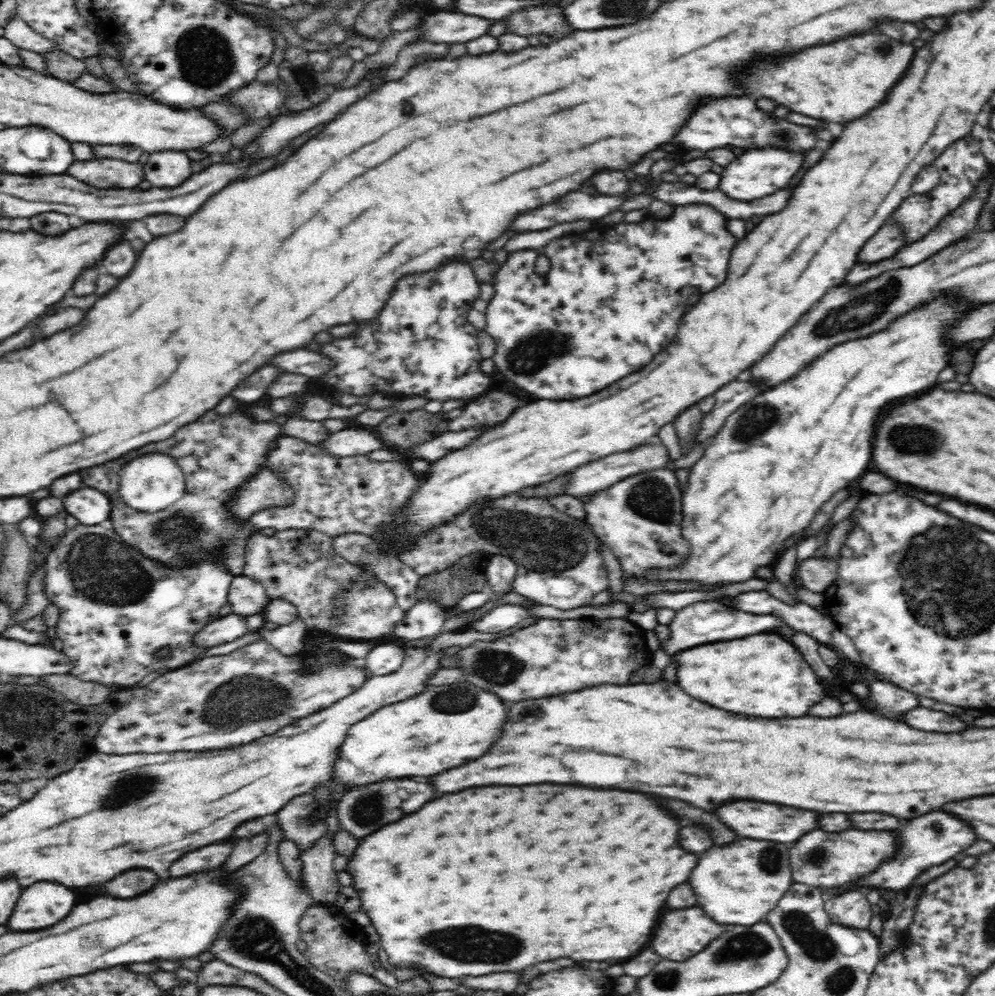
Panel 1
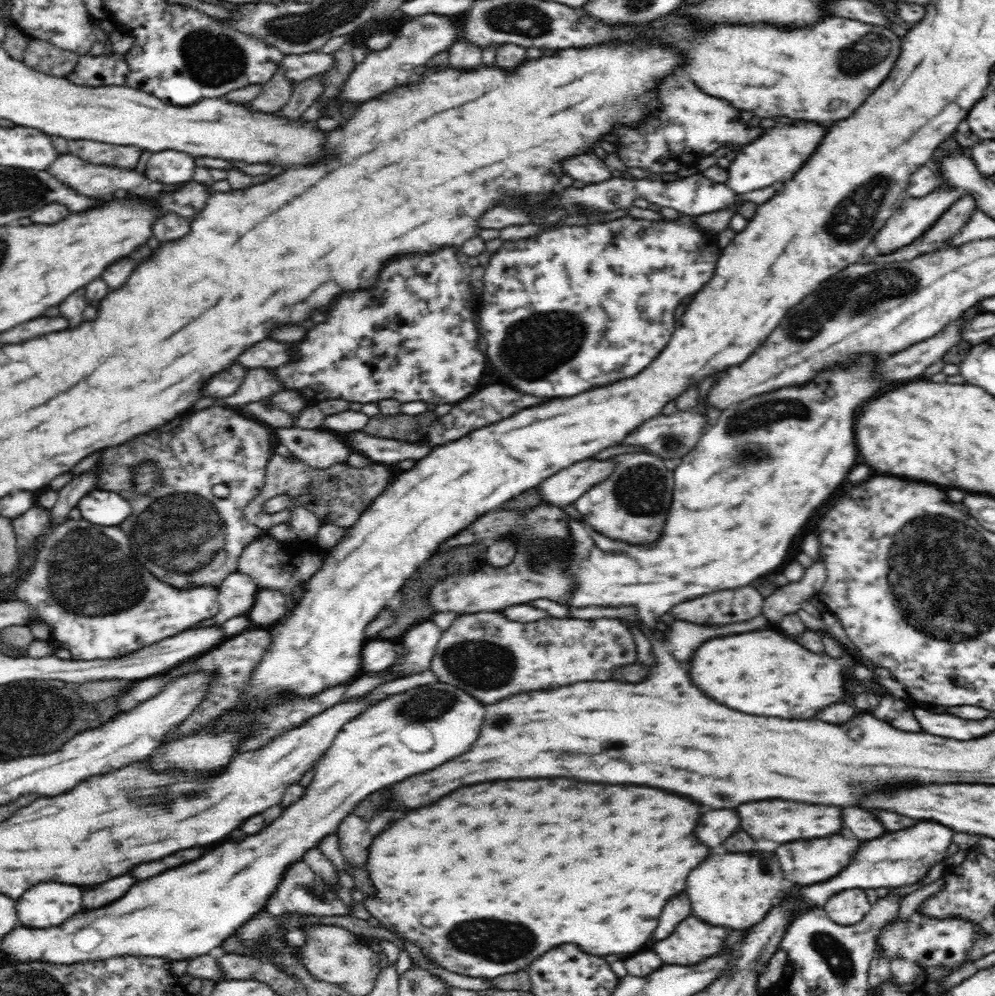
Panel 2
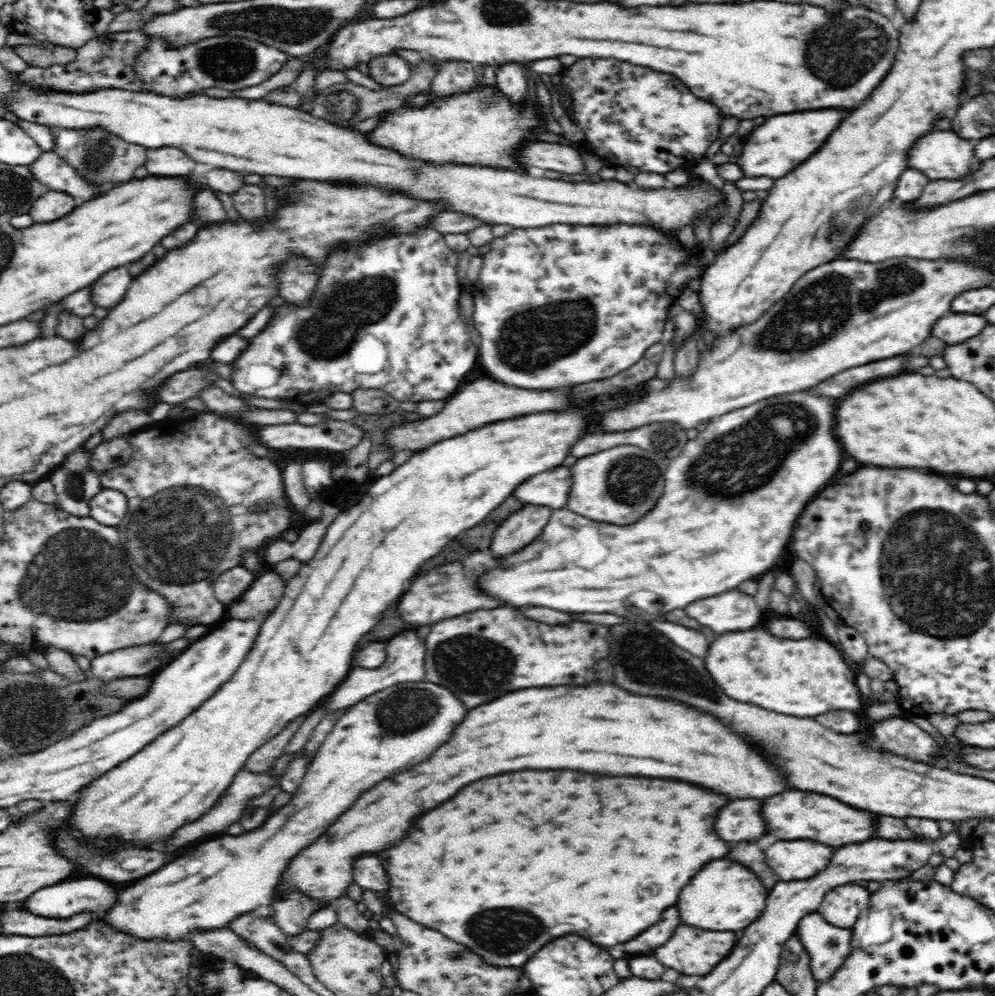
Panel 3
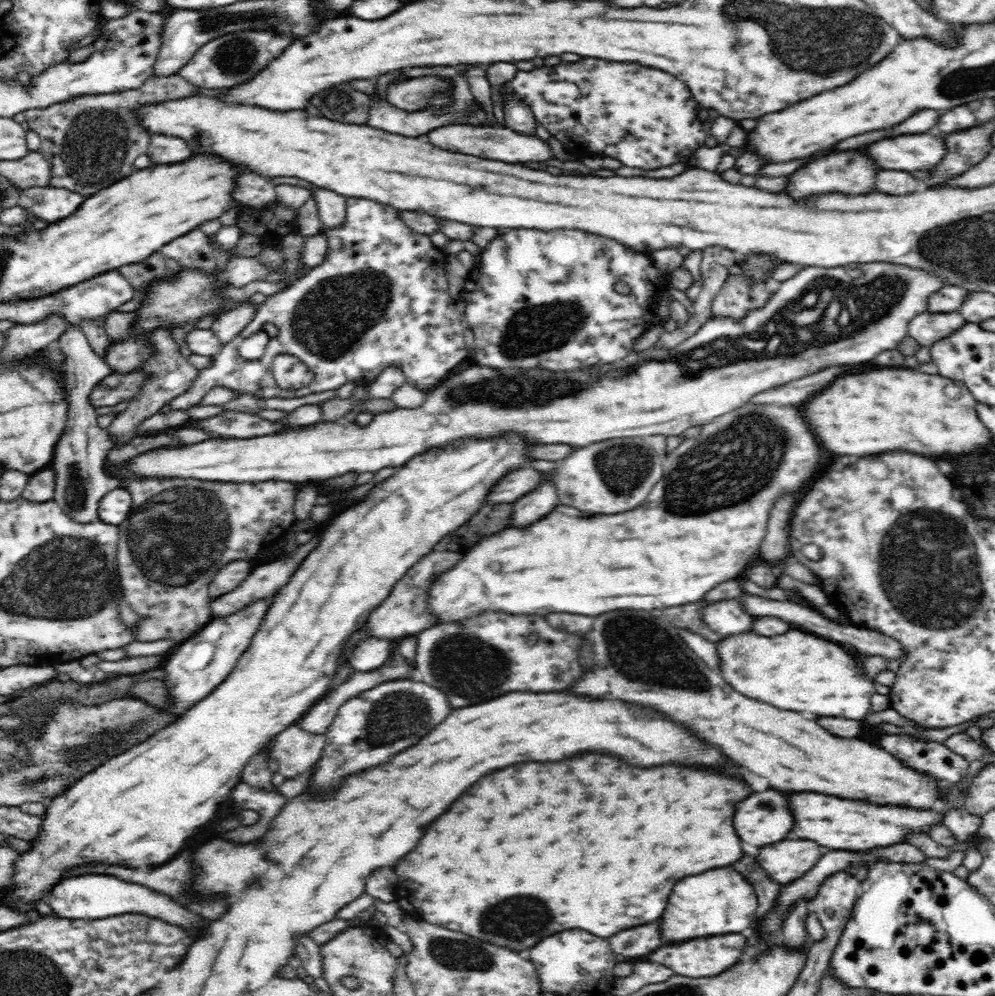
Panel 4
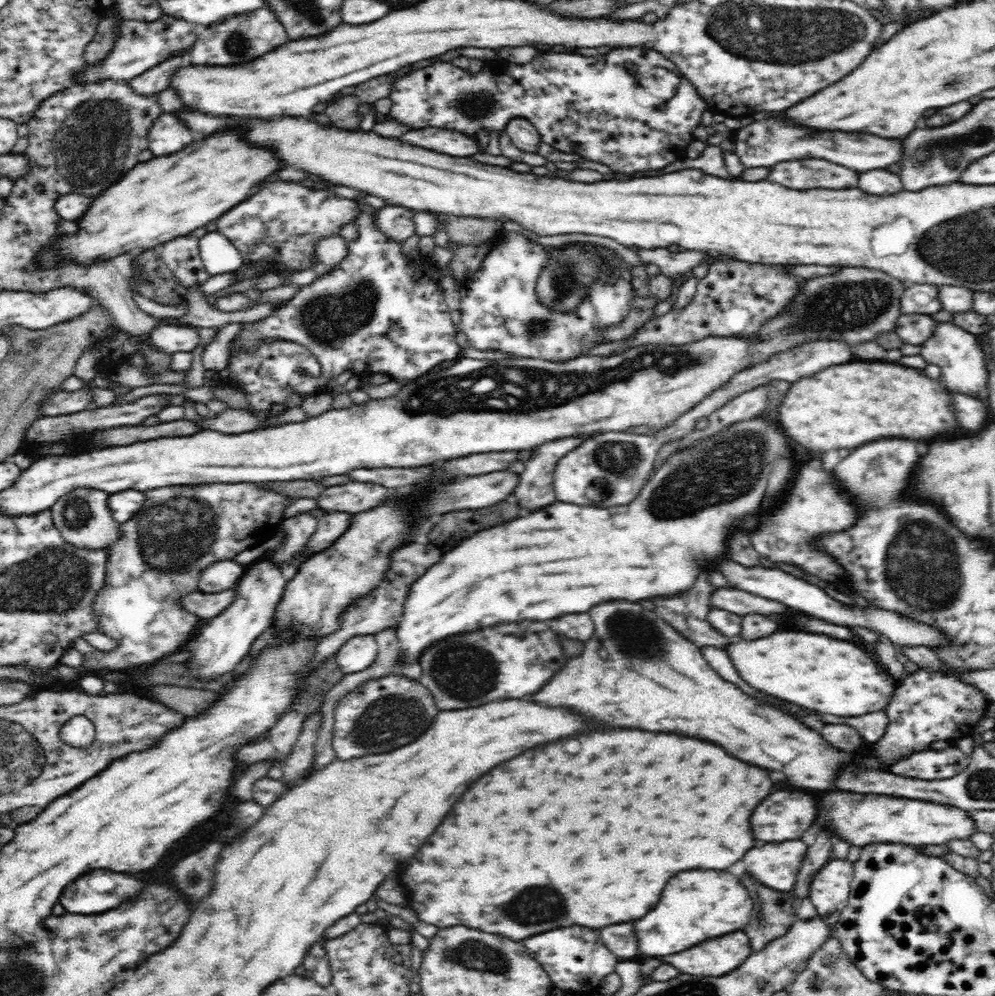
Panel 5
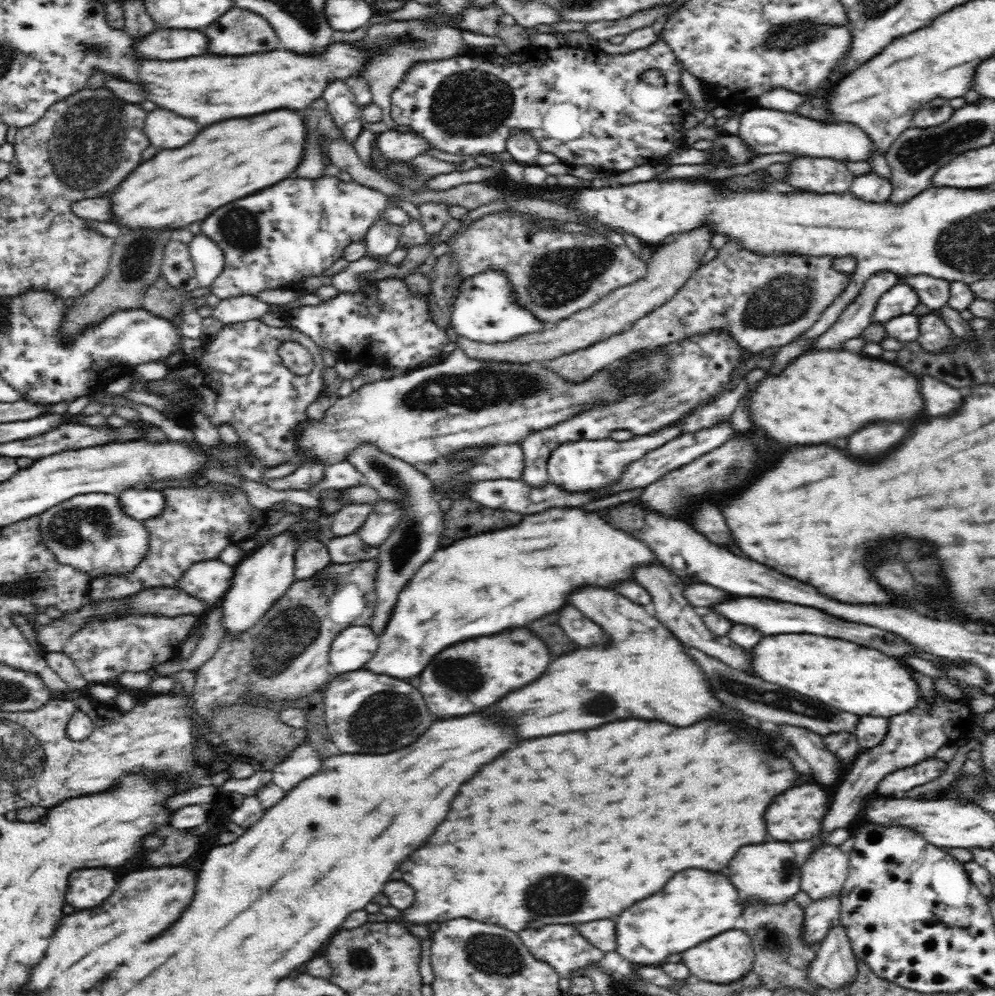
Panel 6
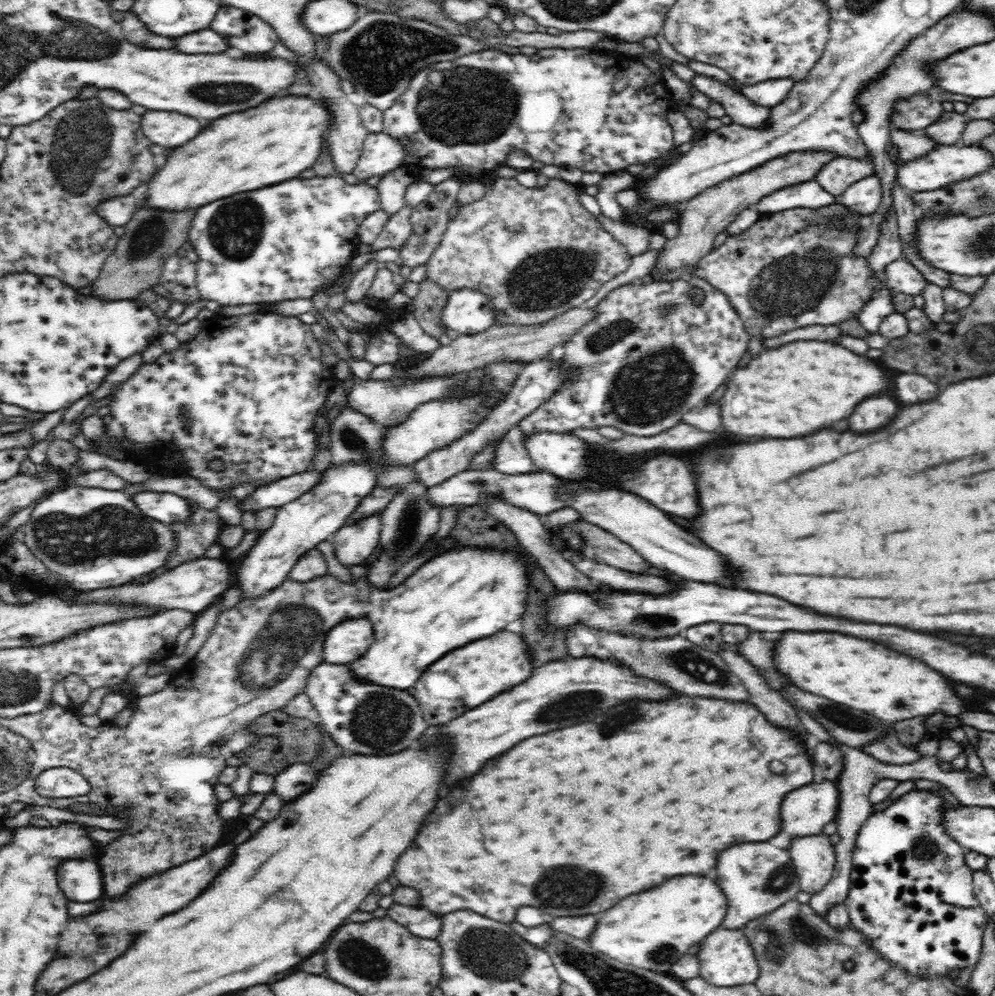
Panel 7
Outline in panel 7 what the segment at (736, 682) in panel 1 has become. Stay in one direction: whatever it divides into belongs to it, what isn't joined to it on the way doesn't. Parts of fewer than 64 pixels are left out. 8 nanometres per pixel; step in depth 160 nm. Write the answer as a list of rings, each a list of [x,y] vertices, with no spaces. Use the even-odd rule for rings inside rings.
[[[786,632],[776,640],[774,666],[798,688],[870,712],[886,722],[900,722],[936,712],[957,717],[970,709],[969,702],[956,696],[948,686],[948,680],[924,662],[888,650],[872,640],[860,640],[846,634]]]

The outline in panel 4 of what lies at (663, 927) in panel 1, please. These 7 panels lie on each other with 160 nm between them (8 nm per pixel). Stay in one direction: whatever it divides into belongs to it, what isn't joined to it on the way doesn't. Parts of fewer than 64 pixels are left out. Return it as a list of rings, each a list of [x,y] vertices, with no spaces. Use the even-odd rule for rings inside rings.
[[[738,933],[726,934],[726,936],[708,936],[708,938],[688,940],[688,942],[682,942],[682,944],[668,944],[668,946],[660,946],[654,954],[648,956],[648,960],[664,964],[680,976],[693,979],[713,977],[738,963],[740,954],[744,952],[744,948],[748,944],[747,938],[748,933]]]

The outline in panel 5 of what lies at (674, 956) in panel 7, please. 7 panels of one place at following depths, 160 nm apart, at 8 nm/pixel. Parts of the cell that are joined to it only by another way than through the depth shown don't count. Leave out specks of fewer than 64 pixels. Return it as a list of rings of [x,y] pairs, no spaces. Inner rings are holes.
[[[690,870],[674,876],[654,910],[642,920],[634,920],[634,928],[640,940],[640,952],[648,956],[668,956],[692,948],[708,938],[716,938],[728,932],[742,931],[750,922],[752,898],[742,882],[728,872]]]

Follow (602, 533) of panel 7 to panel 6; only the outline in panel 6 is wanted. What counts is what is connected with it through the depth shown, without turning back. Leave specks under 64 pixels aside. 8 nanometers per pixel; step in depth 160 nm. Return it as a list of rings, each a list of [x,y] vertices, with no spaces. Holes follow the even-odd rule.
[[[650,566],[650,568],[638,568],[636,572],[636,580],[640,586],[644,586],[650,596],[652,596],[652,606],[654,606],[654,614],[658,620],[662,621],[670,631],[675,634],[675,637],[684,644],[686,647],[696,648],[702,650],[707,655],[713,656],[718,660],[722,660],[724,664],[732,666],[732,668],[742,668],[748,674],[750,672],[750,656],[746,652],[740,650],[738,644],[730,642],[728,636],[714,636],[712,632],[706,630],[700,614],[696,614],[696,608],[684,598],[684,588],[686,584],[682,582],[682,578],[674,576],[672,572],[668,572],[666,568],[658,568],[658,566]],[[656,592],[656,594],[654,594]]]

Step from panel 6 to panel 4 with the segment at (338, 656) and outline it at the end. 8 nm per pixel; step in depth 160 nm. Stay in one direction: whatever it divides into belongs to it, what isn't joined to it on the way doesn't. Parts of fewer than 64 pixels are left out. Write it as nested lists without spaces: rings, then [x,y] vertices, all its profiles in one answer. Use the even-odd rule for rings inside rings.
[[[368,637],[368,640],[360,642],[356,650],[350,656],[350,664],[354,670],[364,673],[383,667],[390,656],[390,642],[378,637]]]

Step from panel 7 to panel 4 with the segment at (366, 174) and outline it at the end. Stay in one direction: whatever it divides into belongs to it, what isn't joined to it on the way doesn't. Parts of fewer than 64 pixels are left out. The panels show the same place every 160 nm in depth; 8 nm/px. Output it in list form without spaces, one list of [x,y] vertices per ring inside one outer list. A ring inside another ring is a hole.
[[[442,126],[426,134],[428,140],[440,148],[446,148],[450,152],[464,152],[488,160],[504,160],[504,162],[546,162],[552,160],[550,144],[544,142],[538,136],[522,136],[514,130],[506,128],[492,128],[492,126]]]

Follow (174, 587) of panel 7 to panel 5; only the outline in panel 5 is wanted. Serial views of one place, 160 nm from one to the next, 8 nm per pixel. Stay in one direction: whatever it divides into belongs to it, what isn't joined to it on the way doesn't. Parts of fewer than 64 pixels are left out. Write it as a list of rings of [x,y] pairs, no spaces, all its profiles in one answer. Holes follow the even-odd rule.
[[[235,560],[218,561],[203,572],[199,580],[199,588],[201,592],[216,593],[236,587],[237,582],[246,572],[246,568],[246,565]]]

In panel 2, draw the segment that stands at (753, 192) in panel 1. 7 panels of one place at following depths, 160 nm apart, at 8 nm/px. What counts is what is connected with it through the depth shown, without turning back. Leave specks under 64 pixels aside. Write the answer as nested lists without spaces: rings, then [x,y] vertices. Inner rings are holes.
[[[800,122],[796,126],[768,130],[754,144],[744,146],[742,152],[734,158],[734,162],[728,168],[726,186],[741,195],[744,192],[768,188],[774,182],[790,180],[800,170],[800,166],[814,154],[820,140],[824,138],[824,134],[826,134],[826,130],[812,122]]]

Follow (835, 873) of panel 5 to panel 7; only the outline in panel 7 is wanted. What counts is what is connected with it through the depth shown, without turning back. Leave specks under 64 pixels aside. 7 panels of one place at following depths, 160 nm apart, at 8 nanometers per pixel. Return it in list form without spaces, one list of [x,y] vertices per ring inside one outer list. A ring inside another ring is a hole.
[[[829,837],[796,838],[792,840],[790,856],[796,866],[801,891],[816,894],[832,880],[836,853]]]

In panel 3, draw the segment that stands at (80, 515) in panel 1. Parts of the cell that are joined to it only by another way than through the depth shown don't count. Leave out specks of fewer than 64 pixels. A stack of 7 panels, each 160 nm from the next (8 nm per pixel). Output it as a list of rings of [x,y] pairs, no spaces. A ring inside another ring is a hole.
[[[102,489],[90,498],[89,516],[101,525],[118,527],[128,512],[126,495],[119,490]]]

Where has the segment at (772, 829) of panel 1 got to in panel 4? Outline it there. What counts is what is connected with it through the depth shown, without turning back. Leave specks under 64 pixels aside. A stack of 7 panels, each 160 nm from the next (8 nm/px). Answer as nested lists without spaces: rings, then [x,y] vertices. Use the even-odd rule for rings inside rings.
[[[792,794],[788,798],[788,806],[796,818],[794,834],[832,850],[872,850],[878,846],[892,846],[896,842],[904,843],[904,836],[908,832],[926,833],[930,824],[943,822],[943,817],[934,810],[928,812],[902,806],[874,806],[860,800],[842,800],[822,794]]]

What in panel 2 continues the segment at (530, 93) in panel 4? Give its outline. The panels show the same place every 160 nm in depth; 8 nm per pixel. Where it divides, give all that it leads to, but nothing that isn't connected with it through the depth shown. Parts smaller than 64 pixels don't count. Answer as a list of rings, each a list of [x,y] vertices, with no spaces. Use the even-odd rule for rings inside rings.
[[[682,72],[664,80],[658,90],[660,90],[658,94],[660,108],[654,114],[656,122],[648,120],[648,124],[644,124],[640,130],[618,128],[614,132],[620,148],[626,148],[618,150],[620,160],[630,168],[648,168],[656,174],[676,172],[680,170],[678,164],[686,154],[692,154],[694,158],[696,156],[704,158],[710,152],[722,148],[722,144],[726,142],[750,144],[764,132],[762,128],[748,128],[748,124],[740,120],[738,108],[714,96],[702,94],[702,90],[698,90],[698,86]]]

